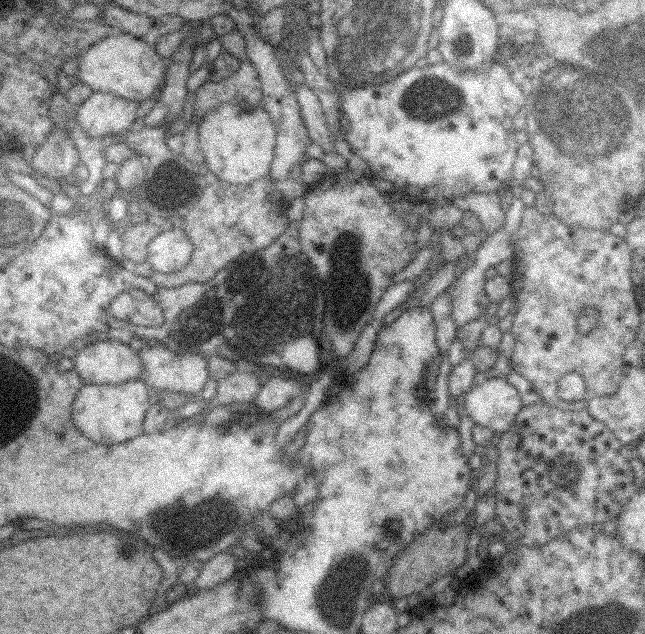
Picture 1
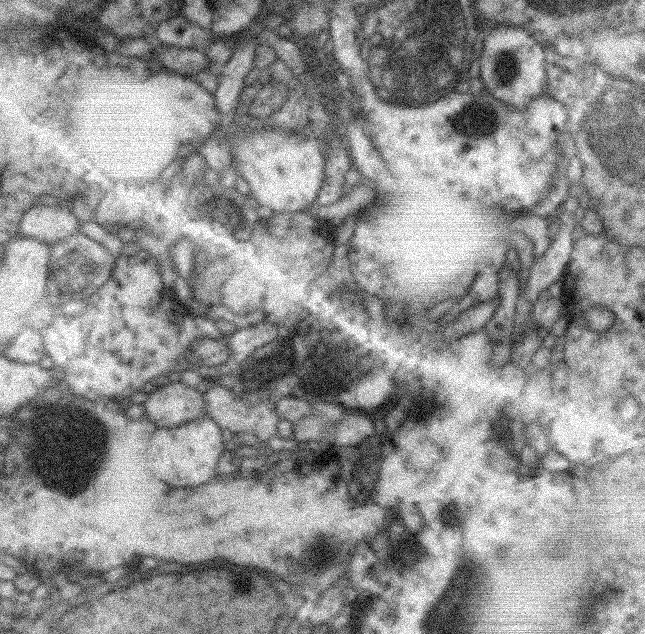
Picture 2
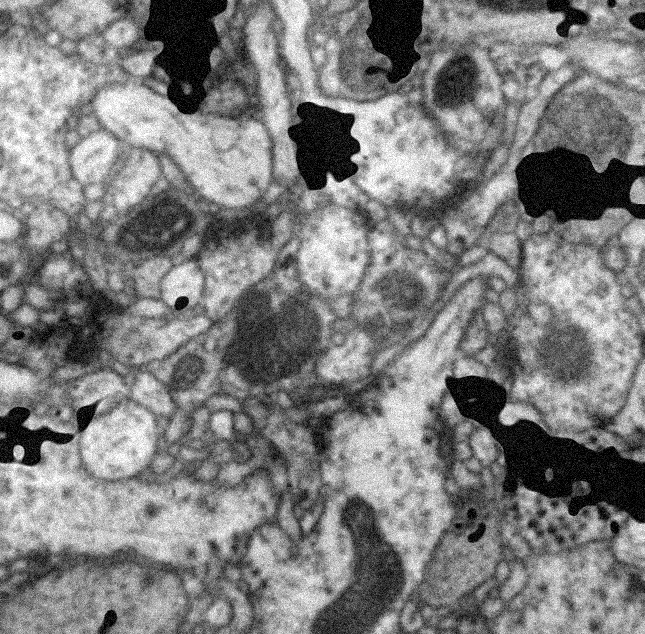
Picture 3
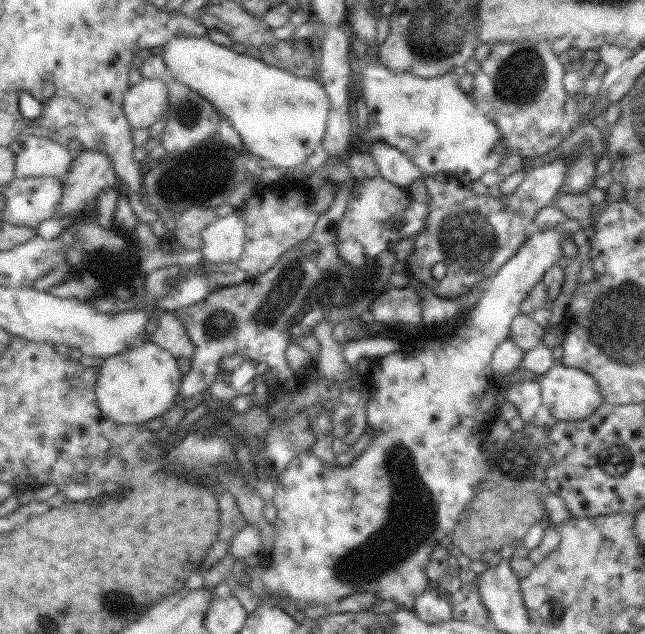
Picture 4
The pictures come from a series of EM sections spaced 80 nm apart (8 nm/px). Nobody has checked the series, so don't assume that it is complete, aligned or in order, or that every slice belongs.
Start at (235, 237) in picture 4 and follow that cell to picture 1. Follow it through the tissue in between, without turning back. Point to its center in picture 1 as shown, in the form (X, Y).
(170, 251)

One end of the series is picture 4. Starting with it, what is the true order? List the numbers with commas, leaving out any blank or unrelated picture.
4, 3, 2, 1

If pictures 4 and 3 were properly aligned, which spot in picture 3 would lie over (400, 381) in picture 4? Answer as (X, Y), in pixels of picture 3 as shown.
(352, 438)

